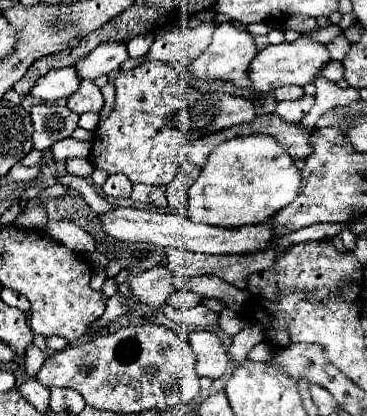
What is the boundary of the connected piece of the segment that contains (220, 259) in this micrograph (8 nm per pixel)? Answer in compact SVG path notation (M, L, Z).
M168 249L168 269L174 275L194 277L194 275L216 275L240 289L246 289L246 277L266 267L274 265L278 259L276 249L266 249L248 255L200 255L182 249Z

